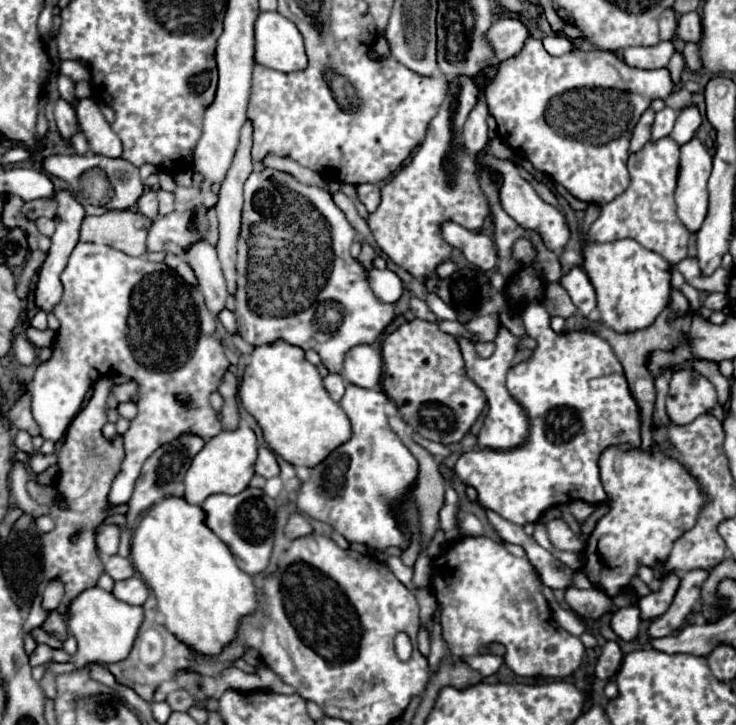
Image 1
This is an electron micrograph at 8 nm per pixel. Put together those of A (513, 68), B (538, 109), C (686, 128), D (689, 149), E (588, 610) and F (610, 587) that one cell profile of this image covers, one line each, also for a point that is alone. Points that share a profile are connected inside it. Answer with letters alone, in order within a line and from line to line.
A B
C
D
E
F

